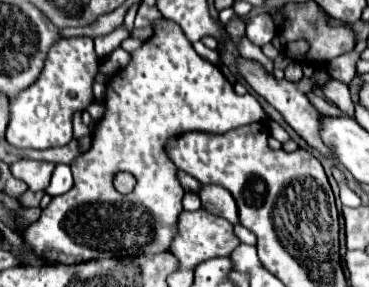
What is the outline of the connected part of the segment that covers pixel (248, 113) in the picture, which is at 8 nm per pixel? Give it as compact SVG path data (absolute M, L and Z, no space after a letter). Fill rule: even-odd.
M160 18L154 22L154 26L160 26L156 34L148 38L140 50L132 52L132 62L114 74L112 82L108 82L106 114L96 124L92 148L70 164L74 174L72 190L52 198L52 202L42 210L40 218L30 224L24 234L30 246L50 260L62 264L80 264L96 258L132 258L140 254L168 252L172 240L178 234L178 216L182 212L184 190L176 178L176 166L164 152L166 140L190 130L222 134L230 128L260 122L266 116L256 96L236 94L234 86L226 80L220 68L196 54L192 44L186 42L186 36L178 24ZM118 172L132 172L136 178L136 188L126 196L118 194L112 184Z

